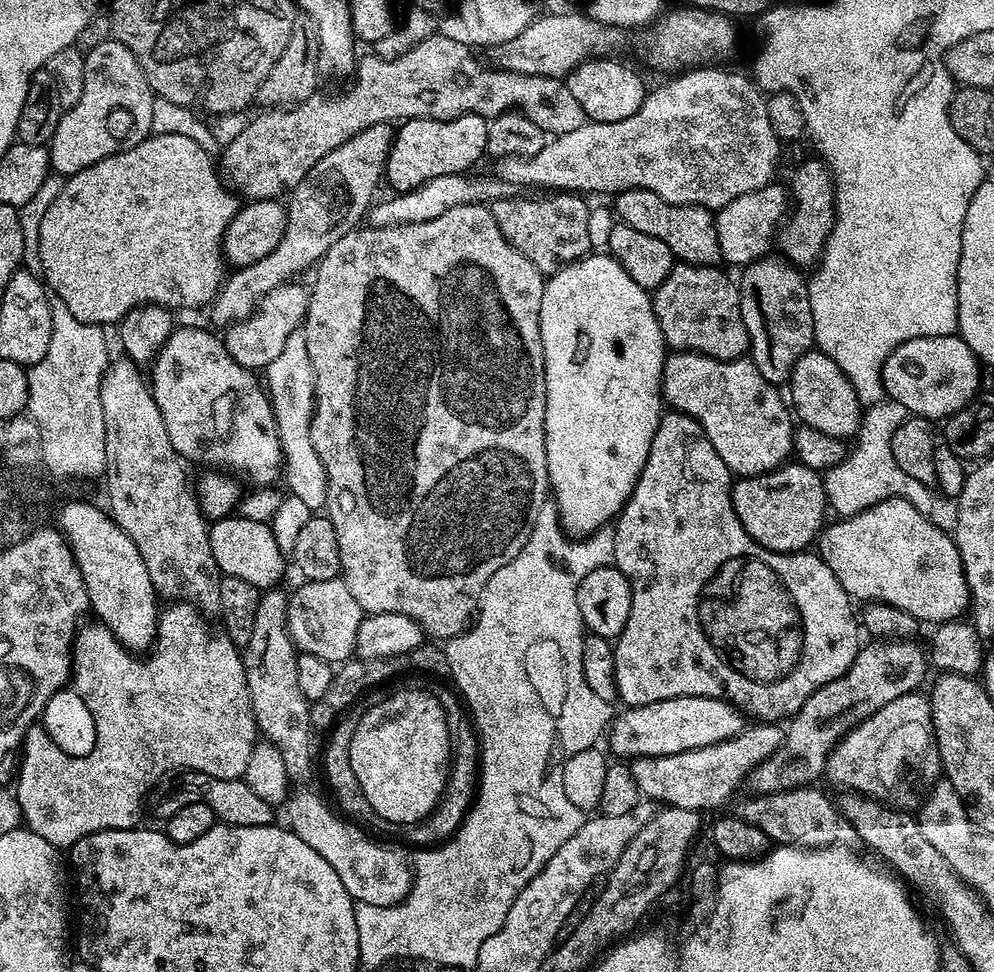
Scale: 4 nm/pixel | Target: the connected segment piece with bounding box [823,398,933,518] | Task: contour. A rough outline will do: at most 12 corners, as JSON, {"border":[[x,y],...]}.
{"border":[[863,409],[856,449],[823,473],[828,508],[853,516],[895,496],[931,513],[933,489],[894,462],[909,415]]}

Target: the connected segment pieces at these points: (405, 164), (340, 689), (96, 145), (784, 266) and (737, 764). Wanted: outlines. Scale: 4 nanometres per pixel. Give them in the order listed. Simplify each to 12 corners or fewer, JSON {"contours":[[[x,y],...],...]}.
{"contours":[[[406,120],[386,184],[409,192],[485,159],[489,121]],[[425,642],[390,658],[353,658],[311,701],[313,733],[327,733],[363,692],[403,672],[449,675],[448,653]],[[132,51],[84,58],[82,98],[48,156],[65,178],[153,135],[157,97]],[[765,255],[738,277],[752,365],[787,385],[813,351],[805,273]],[[752,722],[698,750],[638,756],[641,797],[720,808],[785,729]]]}

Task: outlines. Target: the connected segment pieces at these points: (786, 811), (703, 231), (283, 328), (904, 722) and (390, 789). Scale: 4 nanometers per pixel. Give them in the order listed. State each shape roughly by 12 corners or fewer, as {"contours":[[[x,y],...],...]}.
{"contours":[[[816,786],[756,794],[742,815],[773,845],[839,848],[854,826]],[[641,188],[615,193],[615,219],[677,261],[721,263],[713,209]],[[309,289],[270,290],[223,333],[236,364],[263,370],[308,314]],[[932,702],[882,706],[828,755],[827,779],[901,810],[942,776]],[[431,691],[359,713],[348,772],[385,825],[435,812],[452,734]]]}

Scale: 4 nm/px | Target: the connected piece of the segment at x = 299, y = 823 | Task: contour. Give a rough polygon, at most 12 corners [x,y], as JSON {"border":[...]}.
{"border":[[316,792],[287,827],[334,866],[353,901],[402,903],[410,856],[371,840]]}

